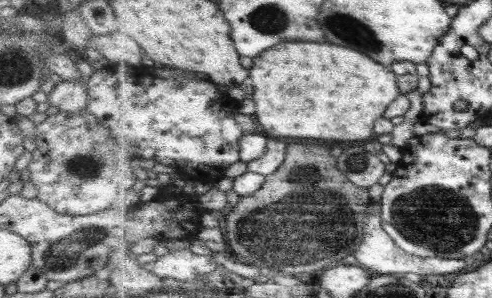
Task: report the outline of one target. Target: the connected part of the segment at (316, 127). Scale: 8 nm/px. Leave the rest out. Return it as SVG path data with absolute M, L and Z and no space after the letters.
M280 42L274 46L274 50L266 50L266 54L254 58L250 78L256 88L254 100L258 108L255 116L264 130L276 138L336 140L343 146L364 143L376 138L374 122L385 116L388 106L402 93L398 77L391 68L348 46L318 42Z

